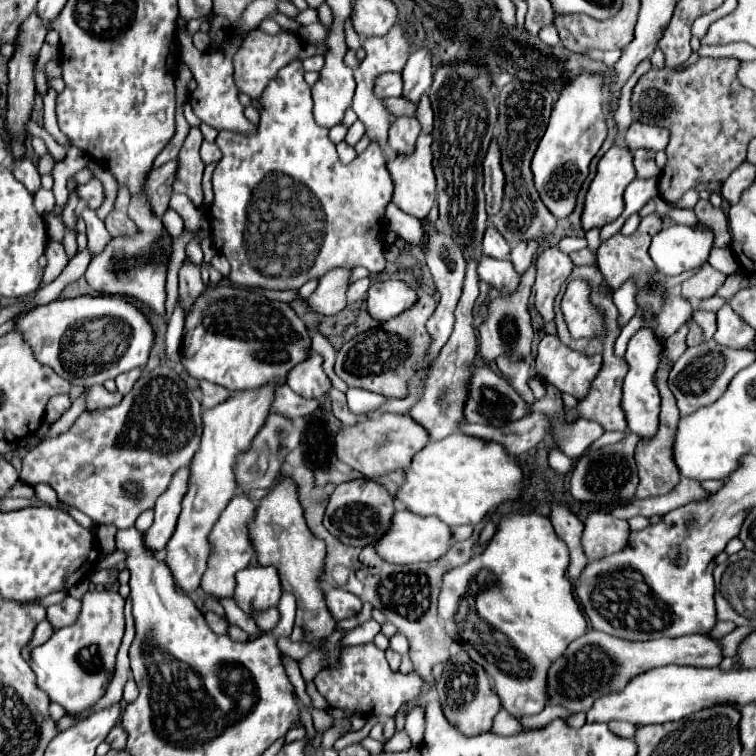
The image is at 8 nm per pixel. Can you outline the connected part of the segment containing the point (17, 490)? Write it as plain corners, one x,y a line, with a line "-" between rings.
18,481
18,483
12,487
12,491
10,491
8,495
10,495
10,497
22,497
22,499
34,499
34,497
36,497
34,487
26,485
24,481

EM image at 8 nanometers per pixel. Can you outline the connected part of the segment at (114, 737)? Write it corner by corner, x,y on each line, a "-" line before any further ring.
118,723
114,729
112,729
112,733
106,737
106,741
114,747
114,749
120,749
120,751
124,751
126,749
126,741
128,741
128,733
122,729
122,725

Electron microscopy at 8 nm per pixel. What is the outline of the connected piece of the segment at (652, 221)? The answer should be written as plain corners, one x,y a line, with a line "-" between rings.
652,213
652,215
642,219
640,227
632,235
624,237
624,235
616,233
614,237
610,237
608,241
604,241
600,245
600,249
598,249
598,267
600,267
604,279
608,281
608,285
612,289
618,289
628,277
632,277
632,273
656,273
656,267
652,265
652,259
648,255
648,247
650,247
652,237
660,229
662,229
662,219
656,213

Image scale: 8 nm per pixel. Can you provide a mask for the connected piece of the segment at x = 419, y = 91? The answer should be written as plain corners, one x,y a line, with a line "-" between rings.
418,49
410,55
402,71
402,81
404,81
402,97
412,103
418,103
420,97
432,85
432,57
428,49

